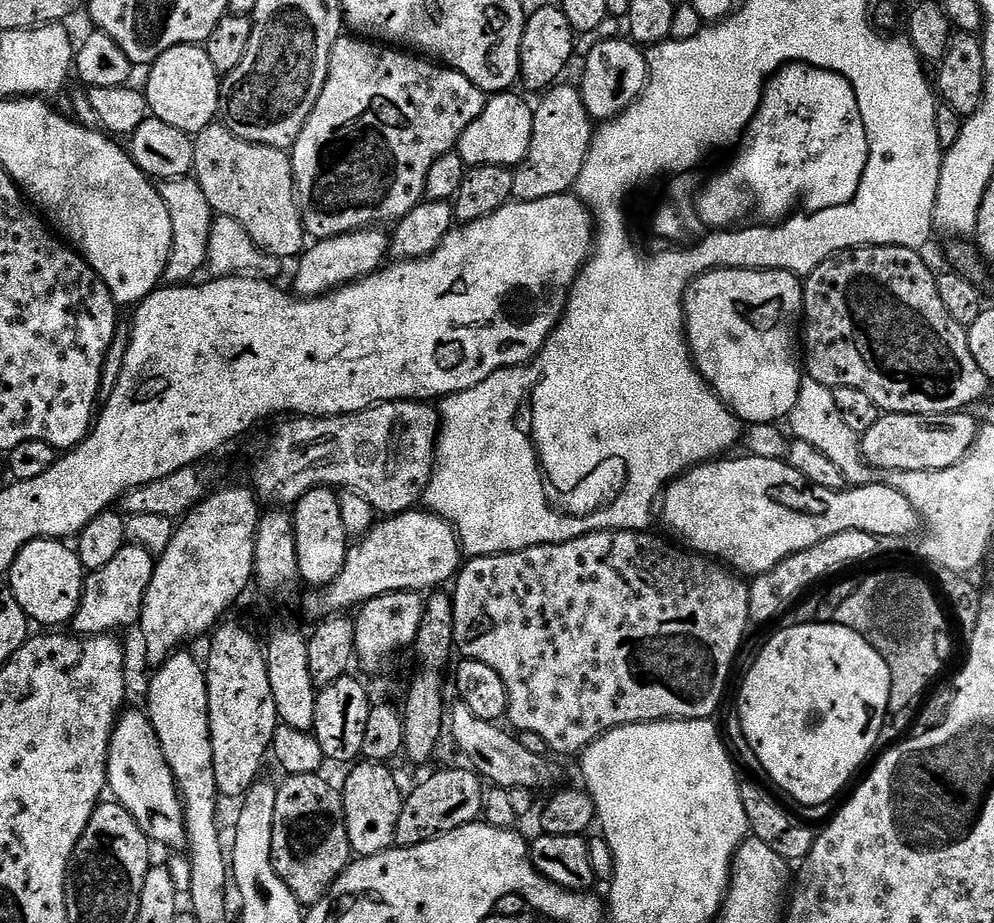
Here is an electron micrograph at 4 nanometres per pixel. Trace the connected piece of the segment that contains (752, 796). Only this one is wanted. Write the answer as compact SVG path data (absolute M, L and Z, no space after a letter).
M737 742L736 745L731 745L730 755L732 763L736 765L736 779L740 781L742 810L746 810L751 835L755 839L766 842L766 846L770 846L770 850L774 850L774 854L778 854L786 861L804 861L810 854L814 842L824 830L825 809L823 807L796 806L791 812L788 809L790 797L772 781L770 774L766 774L762 762L758 762L758 754L754 754L754 750L750 750L743 742Z

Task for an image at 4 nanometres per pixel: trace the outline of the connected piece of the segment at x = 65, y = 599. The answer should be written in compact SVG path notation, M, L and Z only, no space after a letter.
M56 538L31 540L20 549L7 573L7 583L29 621L67 625L80 609L86 569L80 564L80 557L75 551L64 544L67 543Z

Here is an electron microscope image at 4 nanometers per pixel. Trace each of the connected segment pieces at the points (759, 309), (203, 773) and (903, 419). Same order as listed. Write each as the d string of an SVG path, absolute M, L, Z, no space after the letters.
M713 268L710 272L705 272L704 275L699 276L696 280L692 282L689 286L688 291L684 294L684 326L686 329L686 339L688 342L688 347L690 349L690 355L695 363L696 368L700 372L701 376L708 381L709 388L720 397L721 402L728 407L729 412L733 412L736 415L736 419L743 422L745 425L751 426L753 424L776 424L780 422L780 419L791 417L794 406L798 402L798 394L800 393L800 381L802 379L802 368L798 363L798 333L802 328L802 317L804 314L804 285L802 283L801 277L795 272L781 272L779 268Z
M177 650L155 669L148 684L148 714L162 754L169 764L182 801L184 831L212 828L218 795L212 769L212 739L208 736L208 678L205 669L185 650Z
M971 411L948 412L945 416L919 416L889 412L881 415L868 432L863 433L860 454L873 470L894 472L937 472L957 464L972 449L978 423Z

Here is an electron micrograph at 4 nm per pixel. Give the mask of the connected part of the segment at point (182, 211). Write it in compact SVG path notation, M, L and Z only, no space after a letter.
M181 178L179 180L165 180L158 188L162 202L166 202L166 210L170 210L170 226L172 227L172 249L168 265L164 271L163 283L168 286L180 286L195 274L199 268L203 269L208 257L208 236L214 213L212 207L206 202L206 194L202 194L200 185L192 178Z

